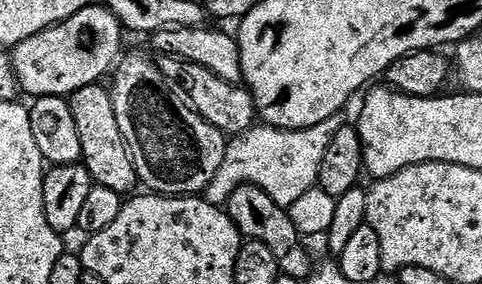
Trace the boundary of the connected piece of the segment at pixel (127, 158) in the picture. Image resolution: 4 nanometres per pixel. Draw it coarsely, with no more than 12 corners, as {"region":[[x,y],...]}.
{"region":[[78,88],[70,112],[93,183],[138,186],[111,89]]}

